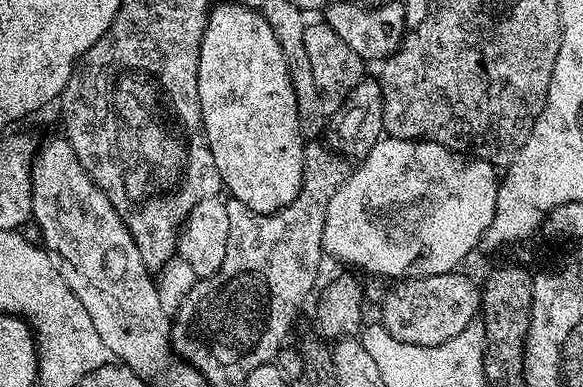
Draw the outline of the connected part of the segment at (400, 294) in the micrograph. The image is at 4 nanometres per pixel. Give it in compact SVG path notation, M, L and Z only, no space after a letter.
M453 270L446 274L404 278L384 300L380 308L379 323L398 342L410 342L414 346L438 346L458 338L477 319L481 289L463 276L463 271Z

